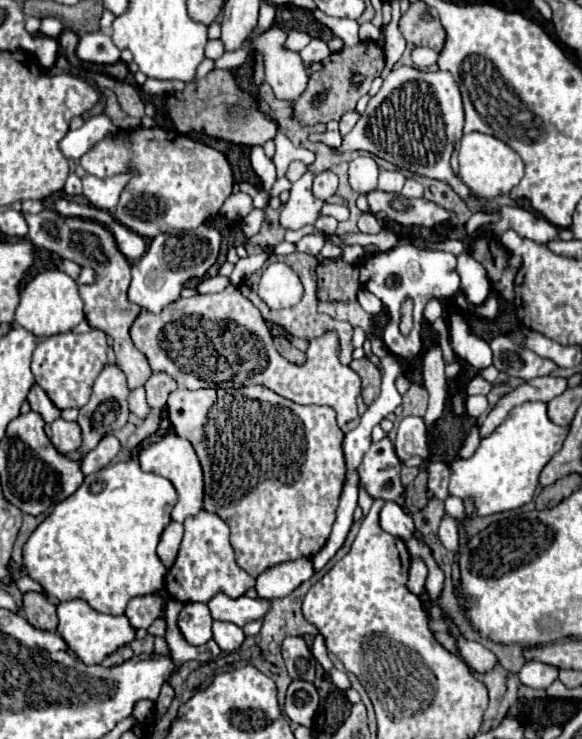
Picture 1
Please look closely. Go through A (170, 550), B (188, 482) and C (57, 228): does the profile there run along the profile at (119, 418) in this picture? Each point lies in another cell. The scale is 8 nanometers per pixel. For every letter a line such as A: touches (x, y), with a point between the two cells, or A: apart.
A: apart
B: apart
C: touches (124, 374)

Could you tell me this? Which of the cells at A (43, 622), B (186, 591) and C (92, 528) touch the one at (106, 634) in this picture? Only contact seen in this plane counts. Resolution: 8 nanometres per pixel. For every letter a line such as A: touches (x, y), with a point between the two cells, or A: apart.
A: touches (56, 616)
B: apart
C: touches (91, 606)

